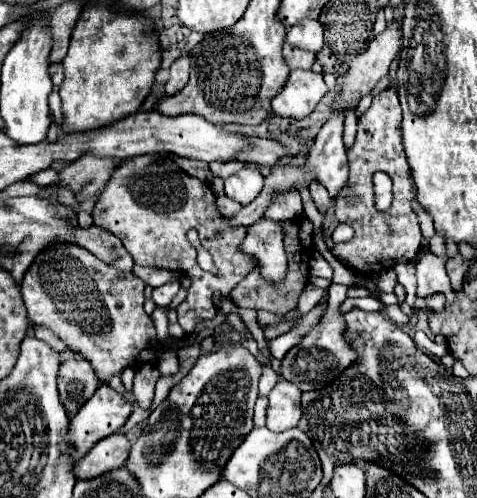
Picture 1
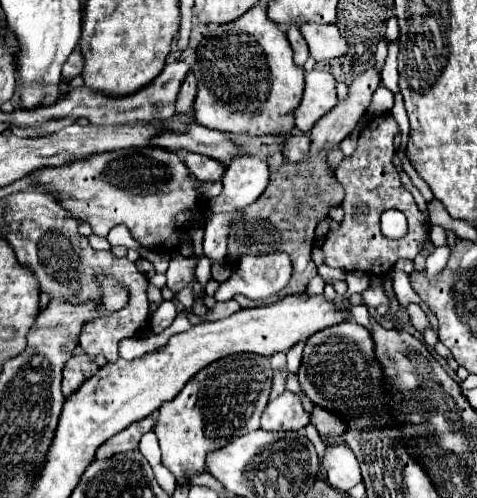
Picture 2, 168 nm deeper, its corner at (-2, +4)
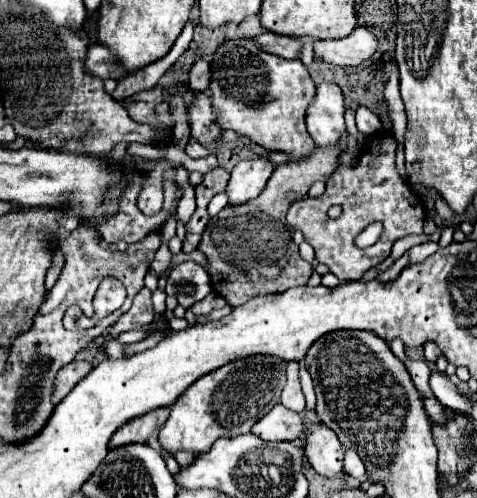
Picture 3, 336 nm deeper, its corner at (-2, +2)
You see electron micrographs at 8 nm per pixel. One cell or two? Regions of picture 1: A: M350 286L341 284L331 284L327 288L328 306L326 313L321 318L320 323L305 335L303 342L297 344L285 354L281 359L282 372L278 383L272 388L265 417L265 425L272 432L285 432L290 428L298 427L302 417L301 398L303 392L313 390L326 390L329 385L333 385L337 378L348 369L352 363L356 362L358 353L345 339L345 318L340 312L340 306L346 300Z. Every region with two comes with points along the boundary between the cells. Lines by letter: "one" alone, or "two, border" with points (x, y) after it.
A: two, border (280, 378), (291, 381), (302, 392)

